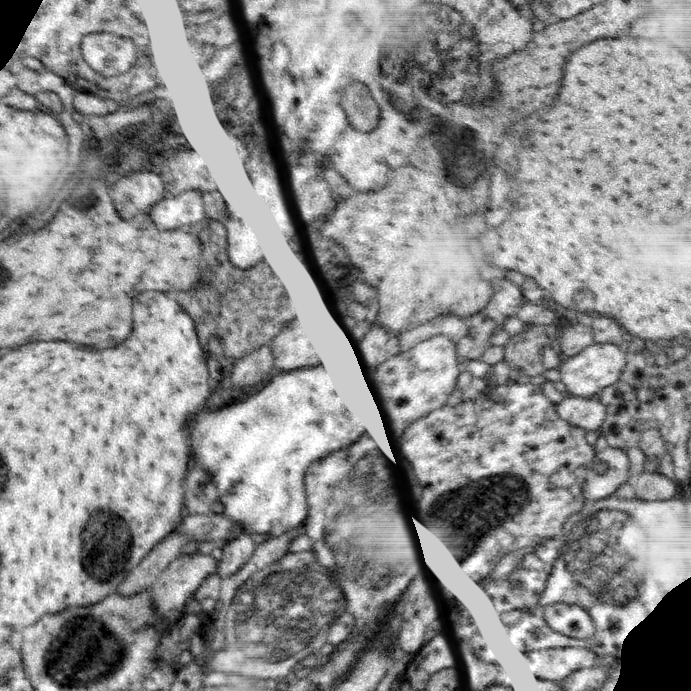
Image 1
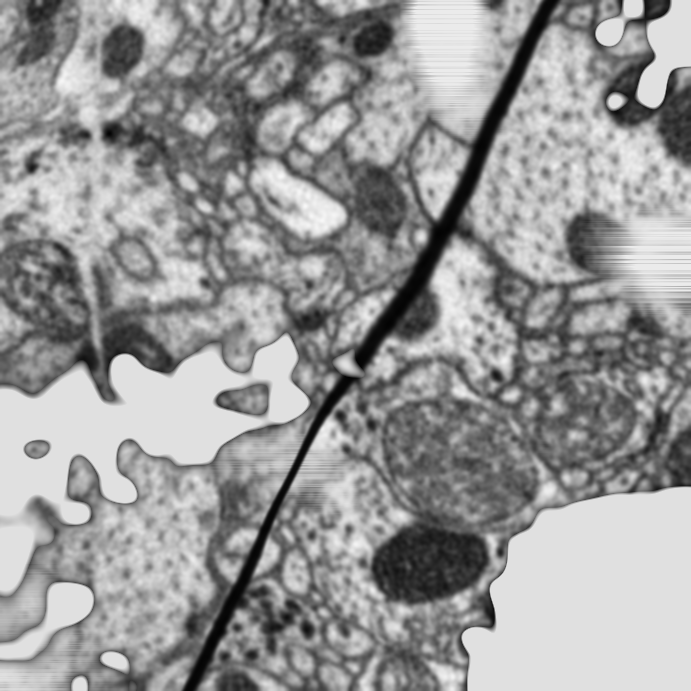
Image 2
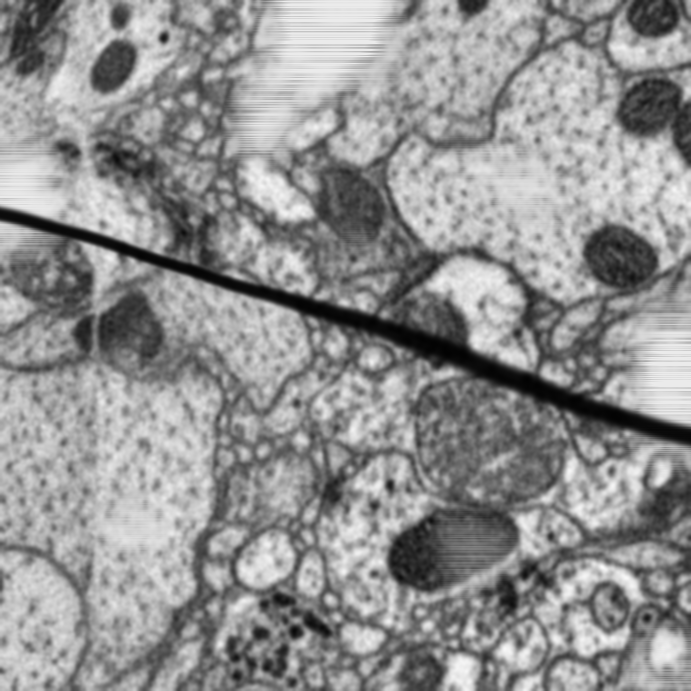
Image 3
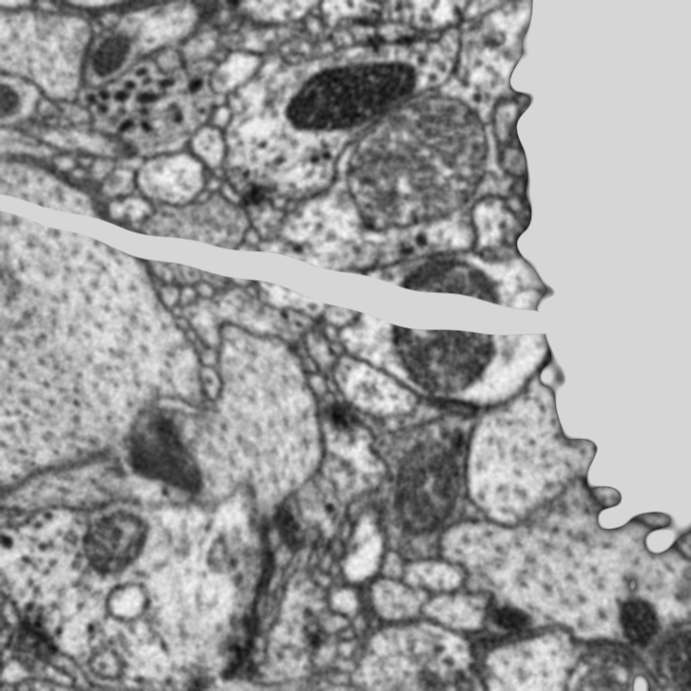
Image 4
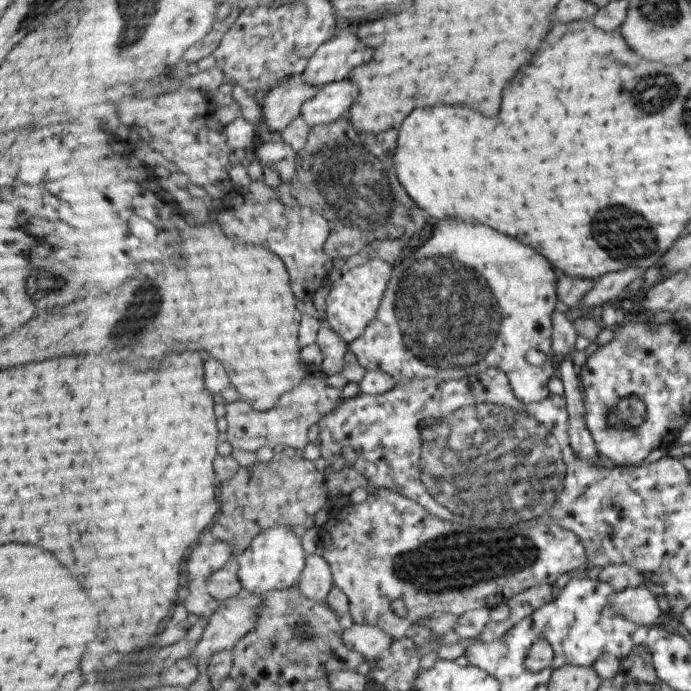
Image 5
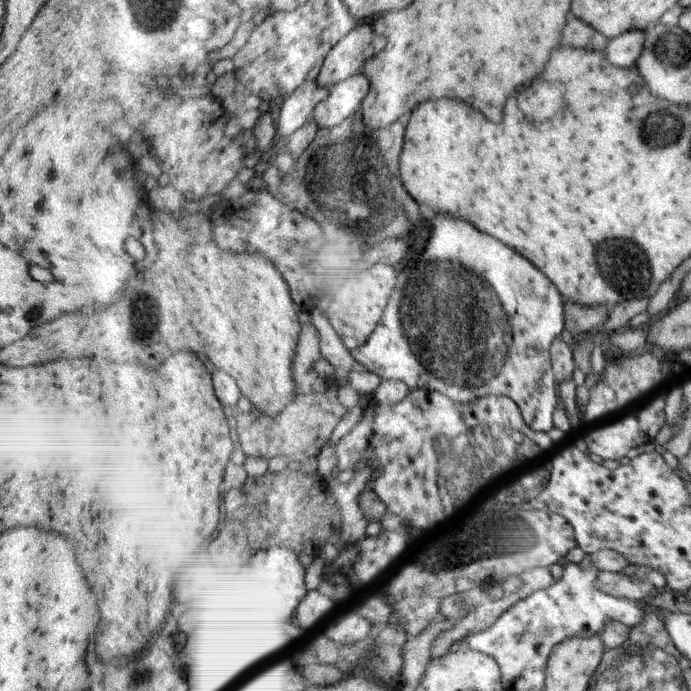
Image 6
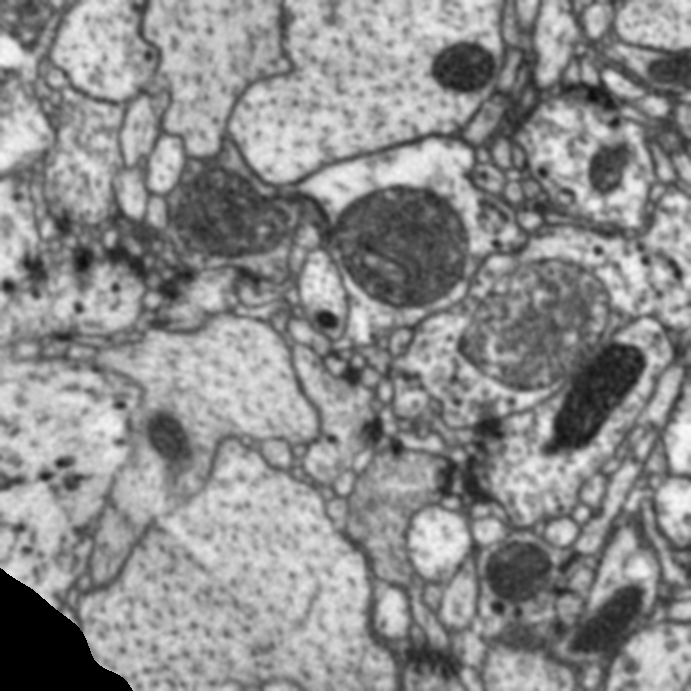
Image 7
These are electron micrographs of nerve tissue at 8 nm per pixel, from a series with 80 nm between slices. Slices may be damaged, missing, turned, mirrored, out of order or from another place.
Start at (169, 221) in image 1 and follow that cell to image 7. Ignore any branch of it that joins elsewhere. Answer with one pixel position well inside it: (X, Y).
(167, 162)

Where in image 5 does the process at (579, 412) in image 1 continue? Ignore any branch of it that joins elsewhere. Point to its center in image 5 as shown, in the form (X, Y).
(316, 583)

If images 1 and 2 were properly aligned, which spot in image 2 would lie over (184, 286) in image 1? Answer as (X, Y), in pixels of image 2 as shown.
(390, 174)

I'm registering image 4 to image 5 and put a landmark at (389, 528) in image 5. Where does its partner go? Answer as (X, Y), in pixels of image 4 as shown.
(302, 153)

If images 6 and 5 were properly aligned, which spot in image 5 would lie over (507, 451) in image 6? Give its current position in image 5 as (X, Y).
(500, 425)

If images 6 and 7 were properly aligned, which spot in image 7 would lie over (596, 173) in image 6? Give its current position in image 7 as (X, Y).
(381, 26)

